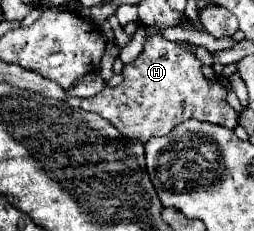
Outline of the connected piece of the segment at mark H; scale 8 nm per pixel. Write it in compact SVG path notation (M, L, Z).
M152 35L146 39L138 59L124 65L124 83L102 89L98 95L84 99L80 107L98 113L126 139L140 143L146 143L156 135L166 135L188 119L234 129L238 125L238 113L228 105L226 89L204 77L202 65L204 63L188 49L188 43L174 43L162 35Z

